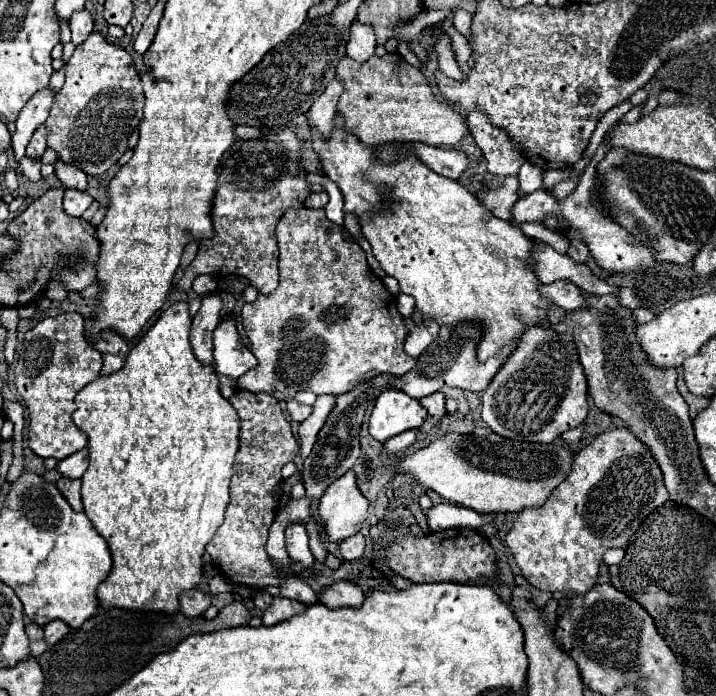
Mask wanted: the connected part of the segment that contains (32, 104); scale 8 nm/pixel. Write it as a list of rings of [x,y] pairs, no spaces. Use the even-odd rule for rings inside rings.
[[[49,85],[39,89],[31,99],[29,103],[25,105],[25,109],[19,113],[19,119],[17,119],[17,129],[11,137],[11,143],[13,143],[13,151],[15,151],[15,157],[21,159],[25,155],[25,145],[29,143],[33,131],[45,123],[47,115],[49,115],[49,109],[55,101],[55,95],[57,91],[51,89]]]

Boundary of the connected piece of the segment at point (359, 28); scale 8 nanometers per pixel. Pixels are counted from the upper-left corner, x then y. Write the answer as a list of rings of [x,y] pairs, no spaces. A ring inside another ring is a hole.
[[[355,21],[351,25],[351,35],[349,35],[349,41],[347,41],[347,55],[351,59],[363,63],[363,61],[367,61],[369,57],[375,55],[375,47],[377,47],[377,41],[375,41],[373,27]]]

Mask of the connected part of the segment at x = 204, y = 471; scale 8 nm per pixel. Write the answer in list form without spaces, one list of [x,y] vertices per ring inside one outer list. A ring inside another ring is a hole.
[[[177,301],[169,309],[161,313],[161,317],[155,321],[155,325],[133,345],[133,349],[125,355],[125,365],[111,373],[111,375],[101,375],[93,383],[85,385],[77,397],[77,411],[73,413],[75,425],[89,437],[89,469],[83,475],[83,507],[85,515],[91,519],[93,527],[105,537],[111,555],[113,555],[113,569],[109,577],[99,585],[97,597],[101,601],[101,607],[125,607],[133,611],[165,611],[165,613],[175,613],[179,609],[177,595],[183,589],[193,589],[201,581],[201,555],[205,553],[205,545],[213,539],[217,527],[223,521],[225,507],[229,505],[229,481],[233,475],[233,459],[239,449],[239,417],[233,405],[221,395],[219,391],[219,377],[213,369],[213,365],[203,365],[191,347],[189,341],[189,329],[191,329],[191,315],[189,315],[189,303],[187,301]]]

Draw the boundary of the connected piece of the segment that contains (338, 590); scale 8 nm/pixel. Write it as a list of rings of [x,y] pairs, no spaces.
[[[341,581],[341,583],[335,583],[331,587],[327,587],[323,593],[321,593],[321,603],[327,605],[329,609],[343,609],[343,607],[351,607],[351,609],[359,609],[365,601],[365,595],[363,591],[353,585],[353,583],[347,583],[347,581]]]

